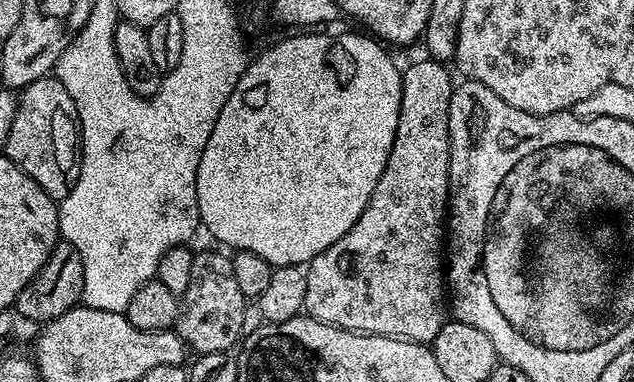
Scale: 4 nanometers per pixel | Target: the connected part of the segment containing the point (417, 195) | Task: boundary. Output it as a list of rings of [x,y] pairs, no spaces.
[[[423,59],[403,70],[402,103],[398,131],[386,171],[370,195],[370,203],[358,215],[358,223],[326,251],[308,262],[306,299],[303,312],[327,325],[353,329],[355,333],[377,333],[380,337],[401,337],[403,341],[431,343],[446,320],[446,210],[448,208],[448,112],[454,80],[439,61]]]

